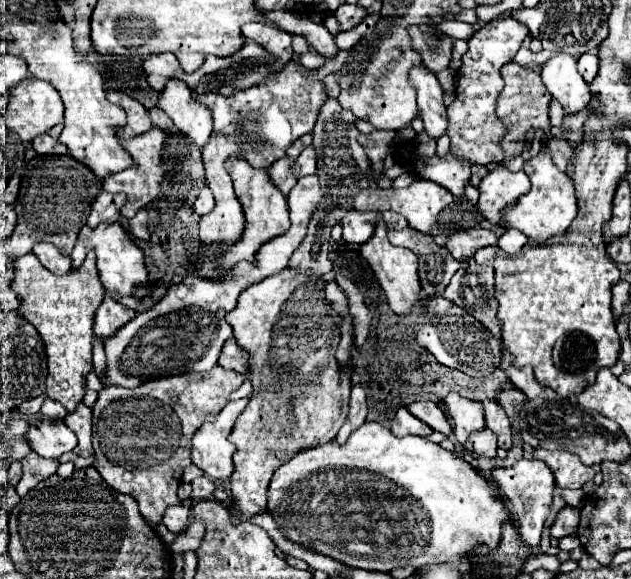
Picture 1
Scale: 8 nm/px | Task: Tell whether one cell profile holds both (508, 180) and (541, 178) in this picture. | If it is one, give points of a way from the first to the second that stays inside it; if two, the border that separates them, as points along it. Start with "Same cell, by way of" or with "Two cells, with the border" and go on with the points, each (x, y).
Two cells, with the border (502, 225), (503, 210), (507, 206), (514, 204), (517, 198), (528, 193), (531, 189), (530, 178), (523, 170)

